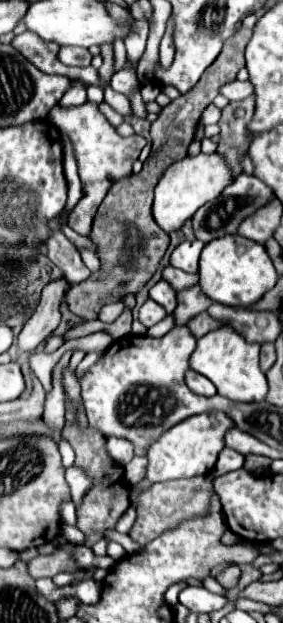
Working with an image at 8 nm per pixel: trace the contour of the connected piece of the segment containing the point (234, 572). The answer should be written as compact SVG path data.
M228 565L226 569L222 569L218 575L216 575L216 581L226 587L226 589L232 589L236 583L238 583L238 577L240 577L240 567L238 565Z

